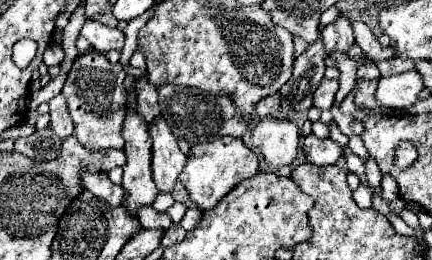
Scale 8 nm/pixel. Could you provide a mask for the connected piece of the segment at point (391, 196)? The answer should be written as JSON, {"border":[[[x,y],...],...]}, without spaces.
{"border":[[[383,175],[381,188],[382,196],[385,200],[393,201],[400,197],[397,183],[390,175]]]}

